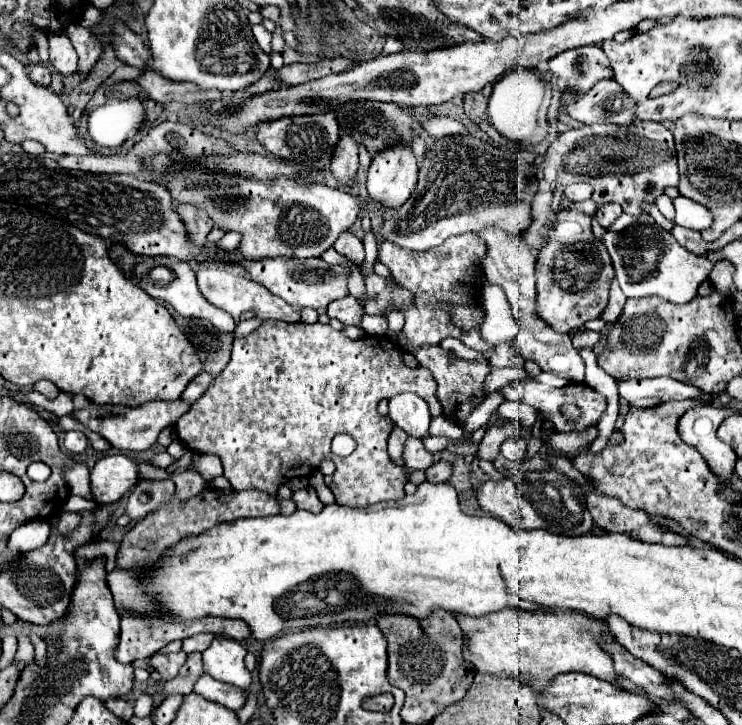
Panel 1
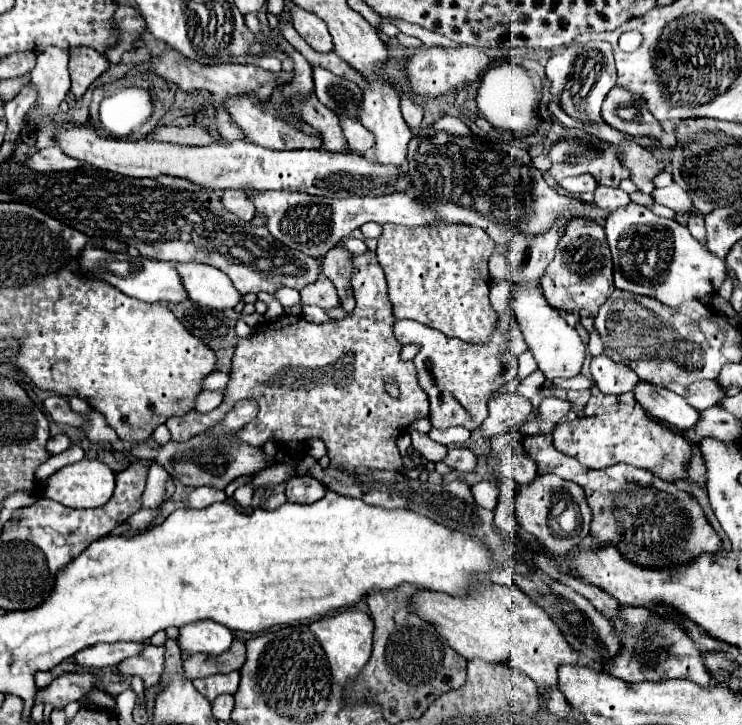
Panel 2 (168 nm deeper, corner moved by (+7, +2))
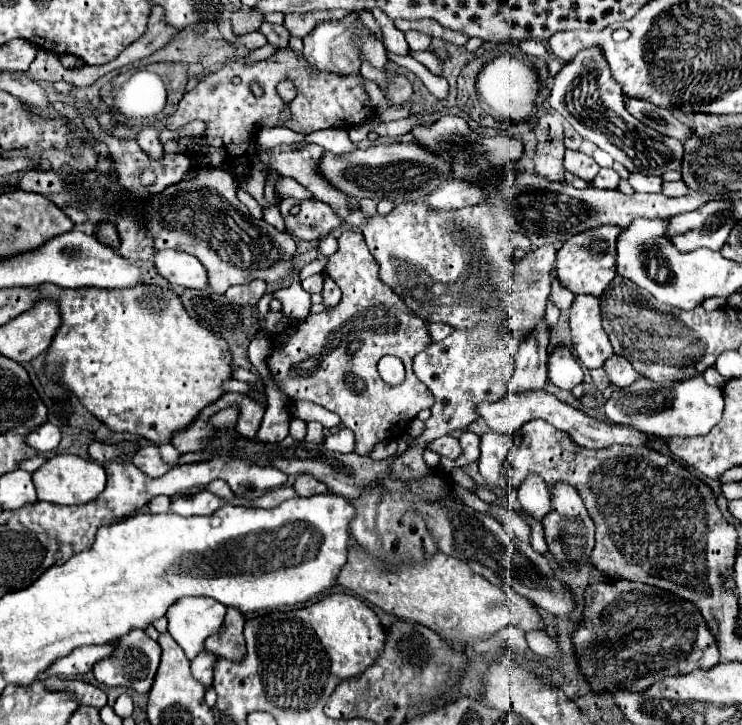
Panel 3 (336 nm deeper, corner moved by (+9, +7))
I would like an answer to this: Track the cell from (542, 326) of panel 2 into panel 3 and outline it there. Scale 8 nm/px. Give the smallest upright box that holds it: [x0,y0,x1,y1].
[548,345,584,391]

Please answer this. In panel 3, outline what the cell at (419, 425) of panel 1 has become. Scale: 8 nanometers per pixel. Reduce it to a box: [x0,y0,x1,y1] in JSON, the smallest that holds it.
[428,435,462,459]

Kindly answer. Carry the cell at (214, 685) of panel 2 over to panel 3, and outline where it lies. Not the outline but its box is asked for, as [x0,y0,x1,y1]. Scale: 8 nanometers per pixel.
[190,651,216,687]

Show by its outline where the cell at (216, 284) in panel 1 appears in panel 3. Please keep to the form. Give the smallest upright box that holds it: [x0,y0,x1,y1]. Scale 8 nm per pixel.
[154,249,206,289]

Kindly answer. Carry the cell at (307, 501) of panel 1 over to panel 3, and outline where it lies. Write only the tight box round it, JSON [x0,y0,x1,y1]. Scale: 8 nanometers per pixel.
[294,473,328,497]

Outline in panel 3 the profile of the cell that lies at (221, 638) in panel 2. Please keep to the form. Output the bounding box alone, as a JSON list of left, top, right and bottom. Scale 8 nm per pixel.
[166,597,226,659]

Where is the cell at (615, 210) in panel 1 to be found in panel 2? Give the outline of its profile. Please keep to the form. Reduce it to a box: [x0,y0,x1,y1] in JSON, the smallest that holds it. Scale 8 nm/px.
[594,186,630,210]

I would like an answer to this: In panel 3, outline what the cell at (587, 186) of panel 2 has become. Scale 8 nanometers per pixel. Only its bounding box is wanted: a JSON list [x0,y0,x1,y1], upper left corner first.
[564,149,600,181]

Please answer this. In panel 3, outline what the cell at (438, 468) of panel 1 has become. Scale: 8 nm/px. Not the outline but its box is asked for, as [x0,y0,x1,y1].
[456,431,480,467]

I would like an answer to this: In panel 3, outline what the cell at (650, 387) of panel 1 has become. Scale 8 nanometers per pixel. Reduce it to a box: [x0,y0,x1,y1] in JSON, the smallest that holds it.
[570,295,612,369]

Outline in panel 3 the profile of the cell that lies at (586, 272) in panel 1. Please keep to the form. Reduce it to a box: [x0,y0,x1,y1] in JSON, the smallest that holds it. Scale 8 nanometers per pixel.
[556,225,622,297]

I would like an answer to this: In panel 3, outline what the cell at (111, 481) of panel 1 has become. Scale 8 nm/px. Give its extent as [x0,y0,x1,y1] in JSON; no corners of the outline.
[32,455,106,505]

